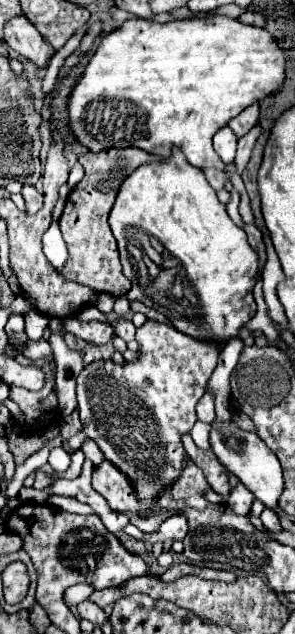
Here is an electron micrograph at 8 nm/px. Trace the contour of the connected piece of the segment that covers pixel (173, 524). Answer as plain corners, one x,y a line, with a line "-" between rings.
172,515
172,517
168,517
168,519
160,525
160,529
154,531
154,533
144,533
144,531
140,531
136,525
126,525
124,531
126,531
128,535
144,541
144,543
154,545
154,543
164,543
164,541
184,539
184,535
186,535
186,531
188,531
188,523
186,523
186,517
182,517
182,515

